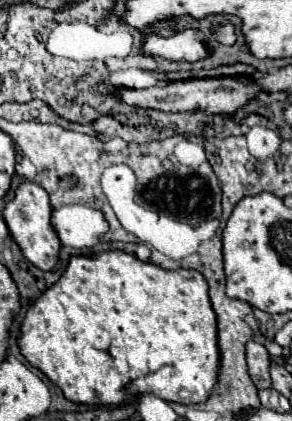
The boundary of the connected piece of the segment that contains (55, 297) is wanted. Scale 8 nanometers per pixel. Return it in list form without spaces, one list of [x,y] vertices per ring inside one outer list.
[[[101,251],[97,255],[73,255],[69,259],[67,269],[63,271],[61,279],[49,287],[47,291],[43,291],[43,295],[39,295],[39,299],[31,305],[31,311],[27,311],[23,323],[21,323],[21,335],[17,339],[19,349],[23,353],[23,357],[37,369],[41,369],[57,387],[61,387],[63,395],[73,401],[73,403],[89,403],[89,405],[119,405],[127,399],[127,395],[135,397],[141,393],[153,393],[157,397],[161,397],[163,401],[175,401],[175,403],[201,403],[205,401],[215,383],[217,383],[217,359],[219,359],[219,347],[217,347],[217,321],[215,321],[215,313],[207,295],[207,281],[199,271],[193,269],[163,269],[157,267],[153,263],[145,263],[141,259],[137,259],[131,253],[123,253],[123,251]]]

